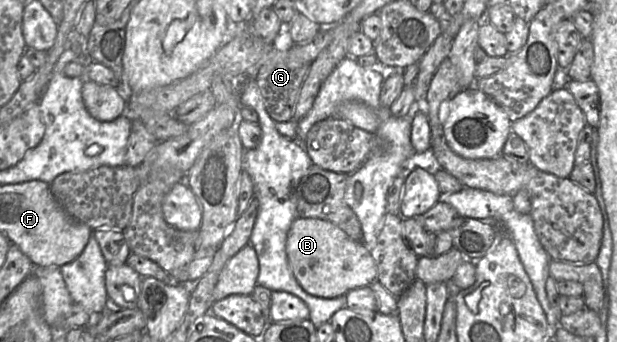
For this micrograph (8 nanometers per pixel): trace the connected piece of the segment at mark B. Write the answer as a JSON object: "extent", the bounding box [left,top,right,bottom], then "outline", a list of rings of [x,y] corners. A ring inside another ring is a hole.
{"extent":[286,217,377,297],"outline":[[[297,217],[288,231],[286,253],[298,283],[315,296],[339,297],[377,280],[377,267],[371,251],[363,242],[353,240],[327,220]]]}

